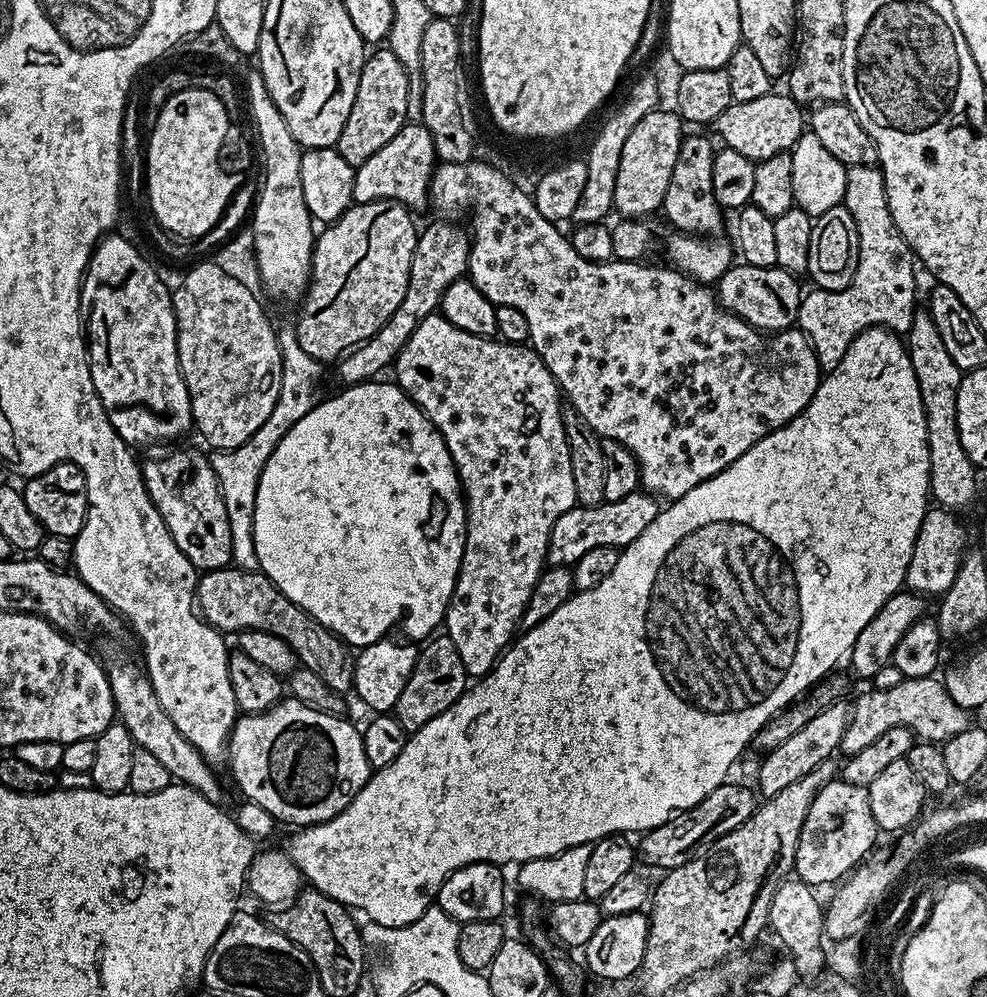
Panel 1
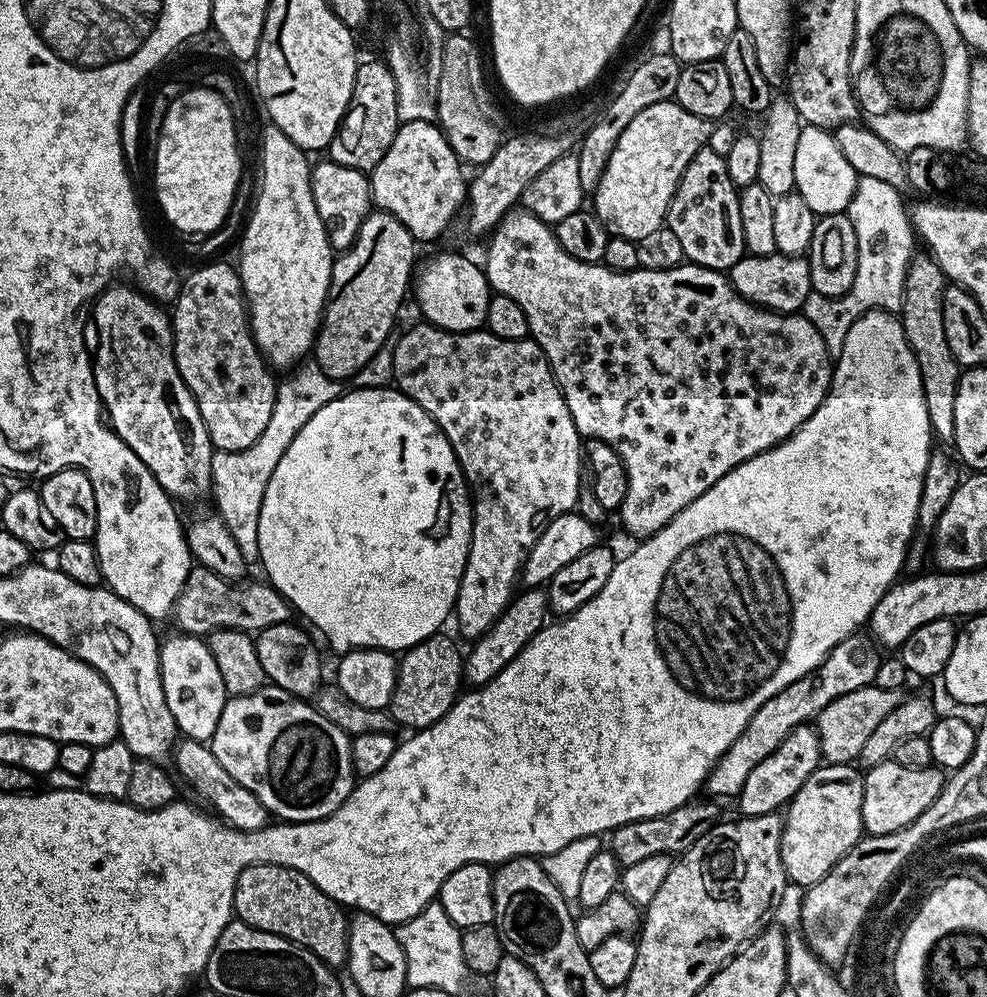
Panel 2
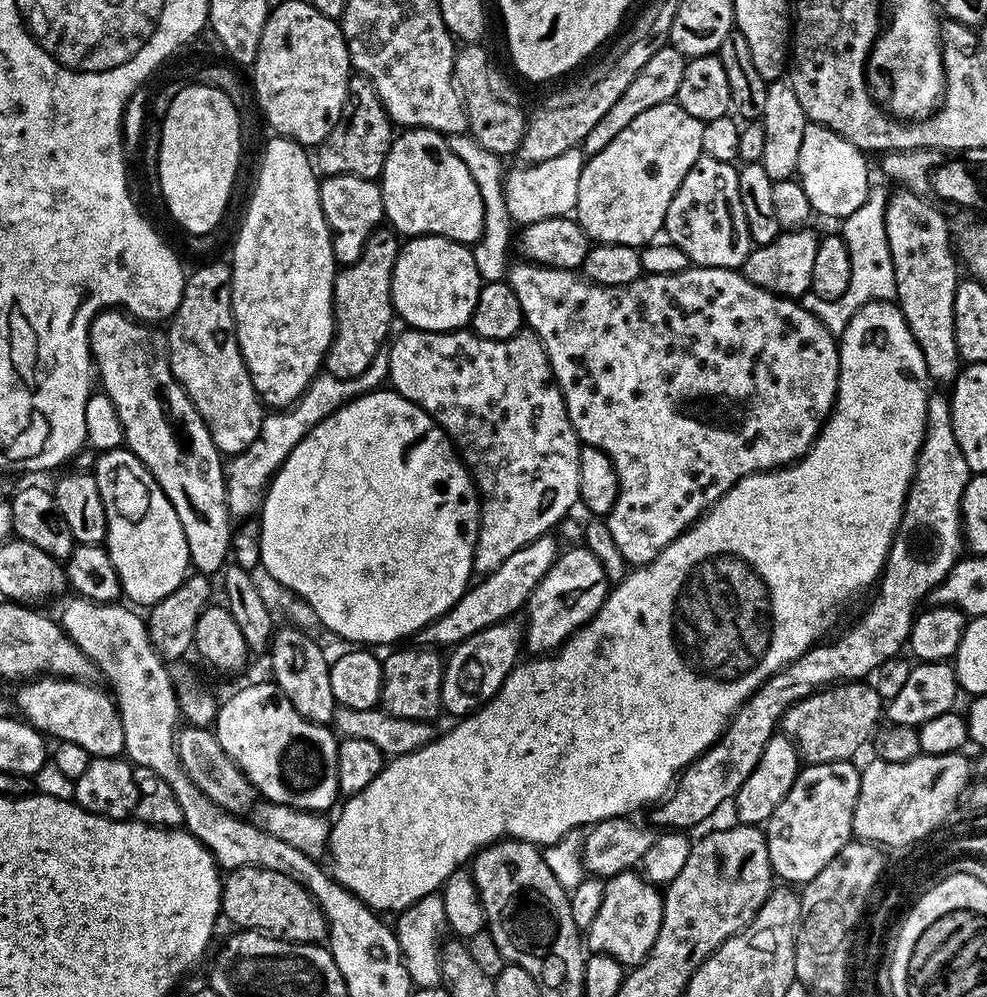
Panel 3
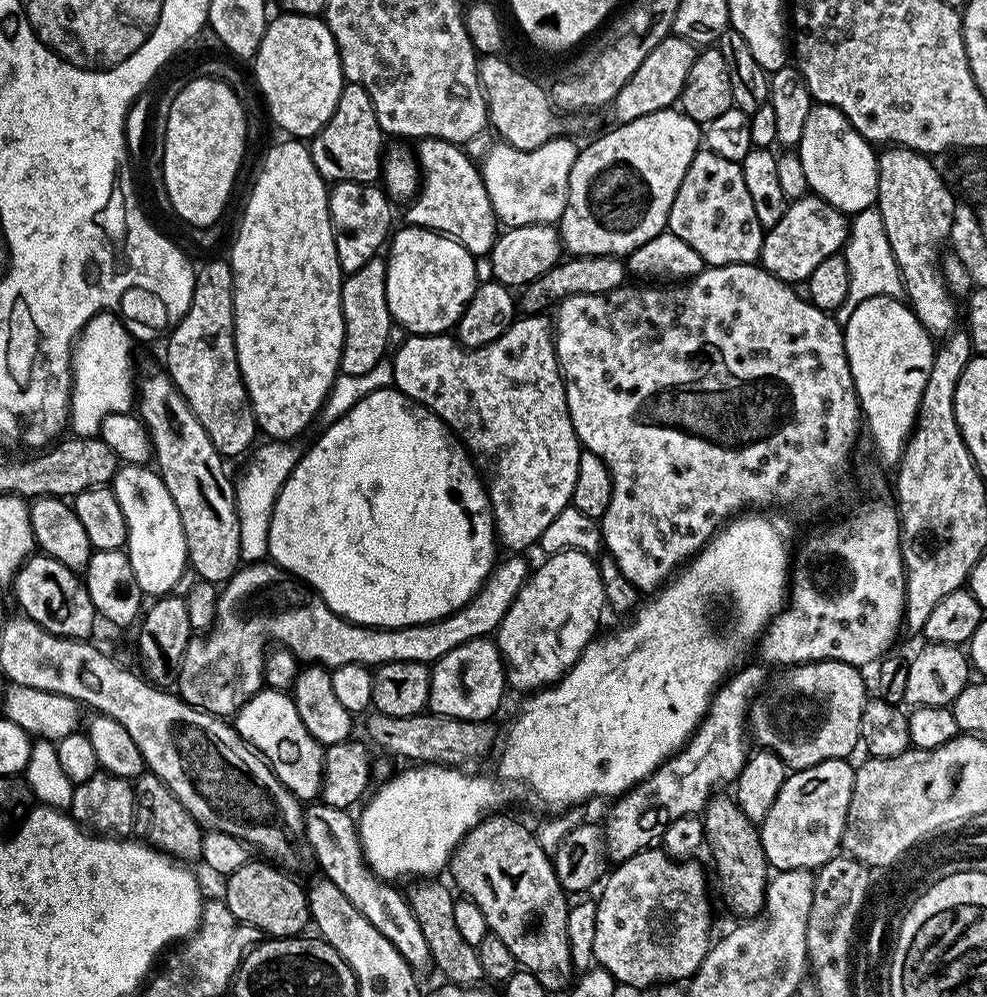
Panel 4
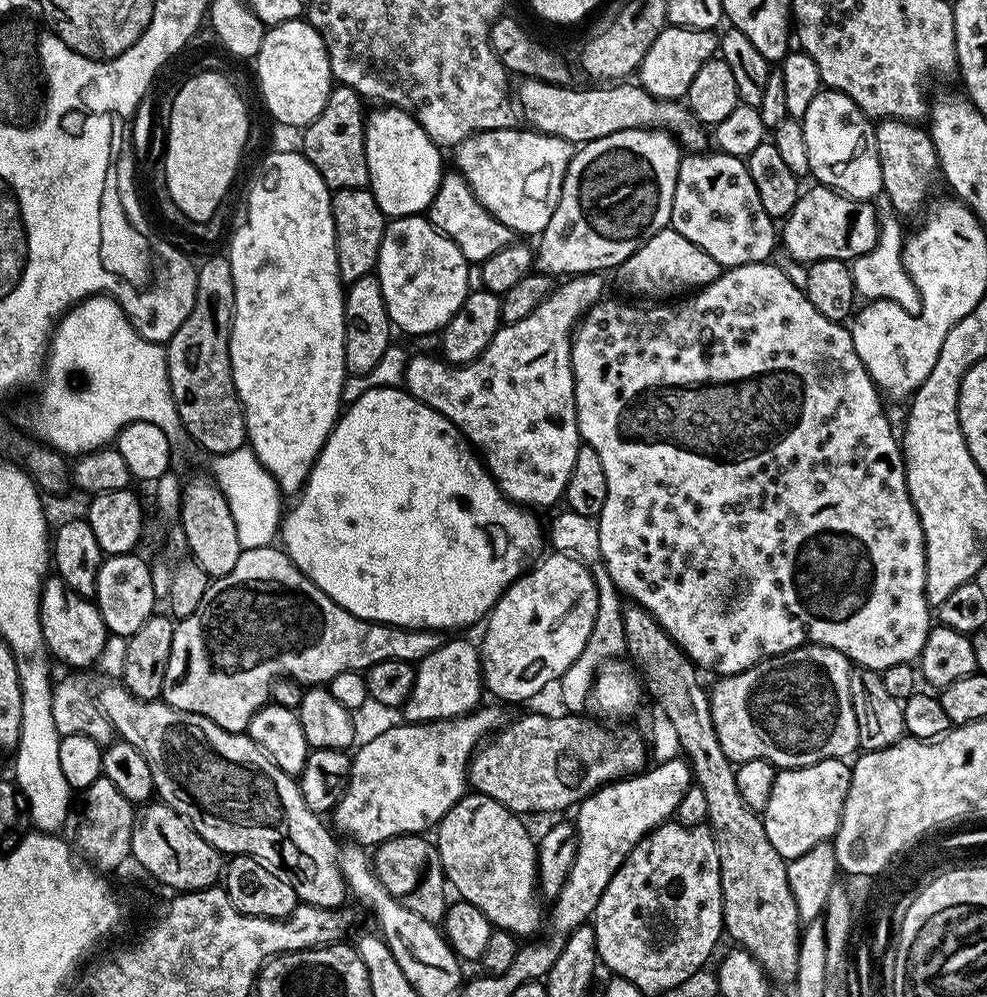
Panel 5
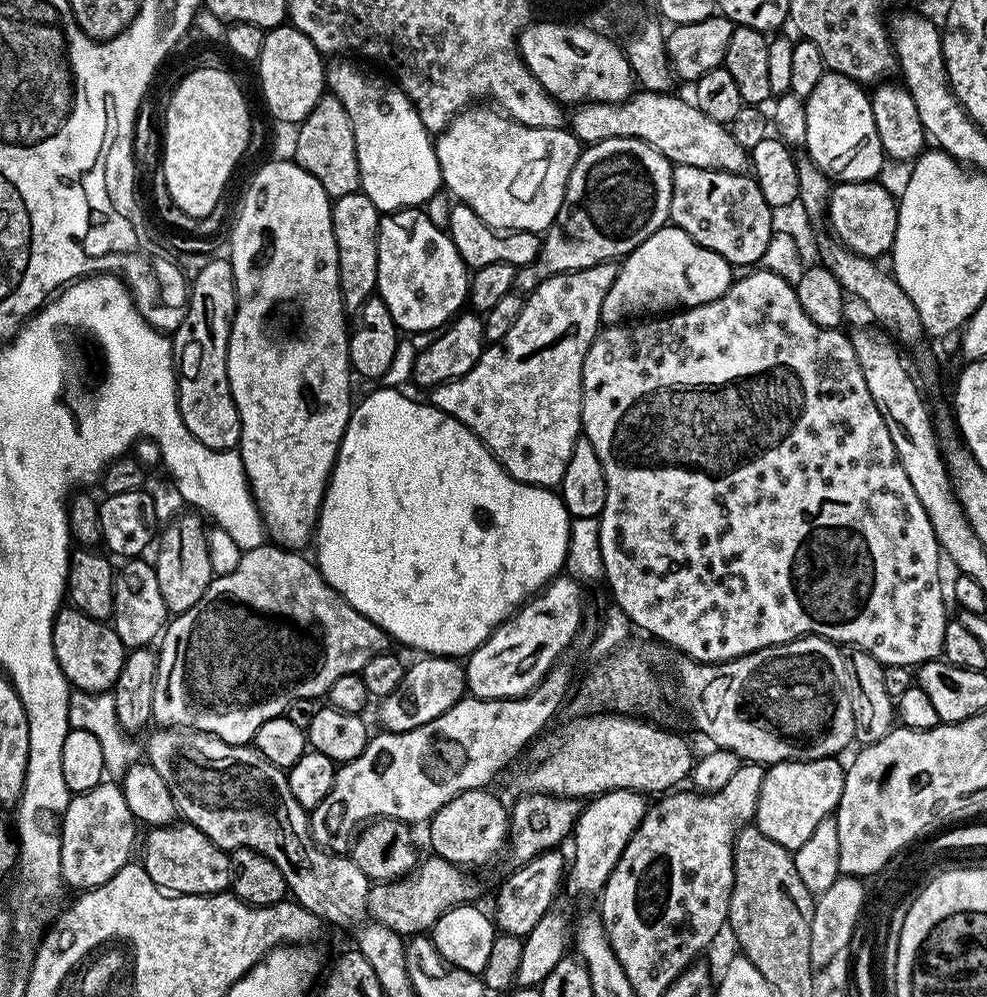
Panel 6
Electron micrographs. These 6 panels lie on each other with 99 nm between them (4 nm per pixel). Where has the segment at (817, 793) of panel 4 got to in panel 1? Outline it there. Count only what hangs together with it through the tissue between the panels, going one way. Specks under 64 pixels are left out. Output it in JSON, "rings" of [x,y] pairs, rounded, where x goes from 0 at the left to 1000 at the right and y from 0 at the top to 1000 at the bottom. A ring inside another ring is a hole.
{"rings":[[[854,780],[842,782],[833,788],[833,792],[829,792],[825,804],[821,804],[821,816],[817,816],[817,824],[813,824],[813,837],[809,841],[804,864],[805,878],[824,889],[846,888],[880,858],[878,855],[887,849],[888,839],[890,831],[886,816],[881,816],[878,789],[862,786]]]}

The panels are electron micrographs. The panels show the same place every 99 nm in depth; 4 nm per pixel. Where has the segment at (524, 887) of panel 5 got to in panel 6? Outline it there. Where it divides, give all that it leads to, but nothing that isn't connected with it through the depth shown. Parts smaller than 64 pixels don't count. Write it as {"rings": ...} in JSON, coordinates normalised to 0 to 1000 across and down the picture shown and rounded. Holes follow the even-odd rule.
{"rings":[[[494,790],[472,792],[448,812],[438,817],[433,823],[434,843],[438,846],[437,854],[441,858],[452,861],[452,865],[464,867],[474,873],[482,873],[485,867],[494,867],[507,854],[512,854],[515,845],[516,811]]]}

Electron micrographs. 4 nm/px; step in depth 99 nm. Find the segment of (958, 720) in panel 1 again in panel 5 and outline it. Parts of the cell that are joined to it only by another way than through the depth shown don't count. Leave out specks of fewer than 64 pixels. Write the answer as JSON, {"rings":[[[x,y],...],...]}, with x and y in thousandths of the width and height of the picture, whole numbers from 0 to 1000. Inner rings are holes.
{"rings":[[[817,645],[812,650],[770,662],[743,678],[728,679],[724,684],[726,686],[717,694],[717,707],[727,744],[743,767],[775,762],[790,772],[812,770],[834,762],[862,759],[871,750],[871,719],[865,701],[865,667],[849,652]]]}

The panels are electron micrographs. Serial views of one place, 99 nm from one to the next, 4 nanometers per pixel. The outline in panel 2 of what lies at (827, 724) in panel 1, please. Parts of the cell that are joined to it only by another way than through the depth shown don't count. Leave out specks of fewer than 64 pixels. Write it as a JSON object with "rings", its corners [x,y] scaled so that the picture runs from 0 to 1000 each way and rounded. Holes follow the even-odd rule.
{"rings":[[[822,725],[810,726],[796,740],[792,740],[792,748],[784,752],[764,768],[760,780],[756,780],[756,788],[752,788],[748,799],[750,814],[755,818],[771,818],[781,814],[790,814],[813,792],[813,784],[825,776],[825,772],[831,769],[833,759],[831,756],[831,737]]]}

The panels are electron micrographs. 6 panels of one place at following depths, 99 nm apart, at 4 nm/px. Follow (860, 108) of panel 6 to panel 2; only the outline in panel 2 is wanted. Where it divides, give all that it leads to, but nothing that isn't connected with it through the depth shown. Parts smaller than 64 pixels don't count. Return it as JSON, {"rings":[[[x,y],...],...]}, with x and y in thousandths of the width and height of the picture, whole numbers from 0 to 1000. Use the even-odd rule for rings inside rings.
{"rings":[[[815,124],[812,127],[809,147],[804,153],[804,191],[813,199],[817,199],[817,207],[821,207],[828,218],[840,217],[846,213],[858,214],[859,204],[867,193],[868,180],[865,168],[858,162],[840,129],[824,124]]]}

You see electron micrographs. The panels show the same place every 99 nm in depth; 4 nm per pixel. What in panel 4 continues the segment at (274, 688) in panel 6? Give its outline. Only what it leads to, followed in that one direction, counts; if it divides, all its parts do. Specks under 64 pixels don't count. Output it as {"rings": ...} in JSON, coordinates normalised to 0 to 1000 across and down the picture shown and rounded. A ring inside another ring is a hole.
{"rings":[[[530,557],[516,558],[519,558],[516,562],[508,561],[499,569],[490,586],[476,600],[476,604],[469,606],[465,612],[449,618],[447,622],[438,622],[434,626],[416,626],[410,630],[373,630],[370,626],[357,626],[348,622],[338,612],[334,612],[334,608],[330,608],[330,604],[321,594],[316,593],[307,582],[301,582],[289,570],[275,564],[248,565],[222,591],[219,618],[215,622],[214,631],[206,636],[196,637],[190,643],[176,683],[177,693],[195,710],[203,710],[224,720],[238,719],[245,707],[264,693],[267,686],[267,656],[277,644],[285,650],[294,651],[301,662],[333,672],[352,666],[380,668],[391,664],[428,664],[437,668],[452,656],[456,656],[456,652],[477,642],[497,639],[506,630],[509,620],[513,620],[513,612],[517,612],[517,604],[521,604],[525,592],[529,592],[537,577],[537,569],[527,559]]]}

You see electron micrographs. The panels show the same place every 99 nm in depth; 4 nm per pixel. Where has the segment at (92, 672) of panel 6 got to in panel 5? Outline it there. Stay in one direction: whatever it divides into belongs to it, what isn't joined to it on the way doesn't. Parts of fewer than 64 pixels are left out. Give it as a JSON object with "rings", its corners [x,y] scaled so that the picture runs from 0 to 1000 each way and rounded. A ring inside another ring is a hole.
{"rings":[[[56,576],[46,581],[41,592],[41,631],[45,637],[46,651],[73,670],[91,669],[111,643],[111,635],[96,605],[90,599],[71,592],[71,588],[67,588],[67,584]]]}

